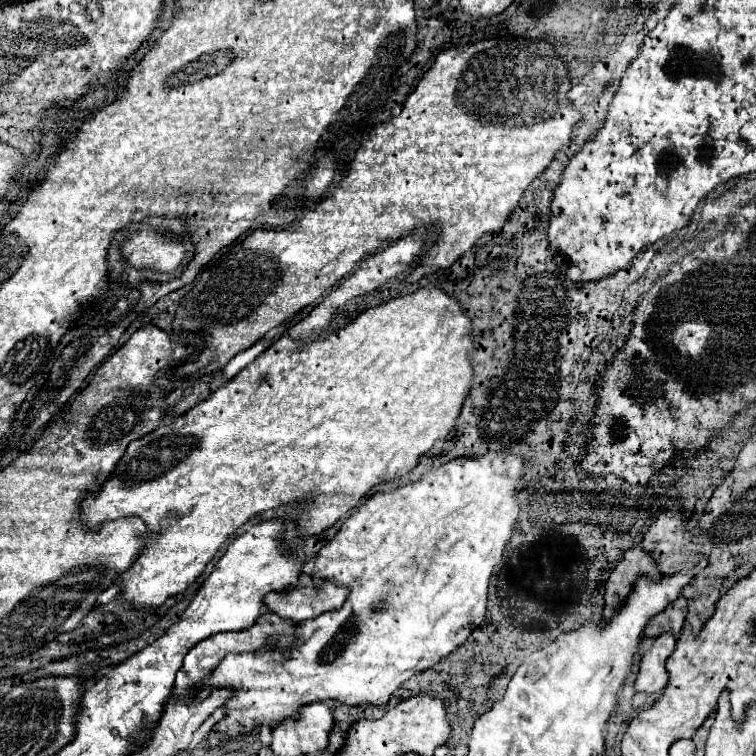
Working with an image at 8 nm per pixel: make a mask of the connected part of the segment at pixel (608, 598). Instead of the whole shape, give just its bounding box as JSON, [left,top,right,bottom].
[603,545,661,619]

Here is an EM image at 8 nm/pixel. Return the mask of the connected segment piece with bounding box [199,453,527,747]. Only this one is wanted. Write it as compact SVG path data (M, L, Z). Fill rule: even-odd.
M493 453L493 455L483 455L483 457L457 457L457 459L451 459L449 463L441 465L441 467L435 467L435 469L427 471L415 483L409 483L409 485L405 485L401 489L375 493L363 505L359 505L359 509L349 519L345 519L345 523L341 525L339 533L321 547L321 551L315 557L315 571L313 571L313 577L315 577L317 585L321 585L323 579L331 579L337 585L347 585L351 589L351 595L347 597L347 601L343 603L341 609L323 613L323 615L319 615L315 619L309 619L309 621L303 621L303 623L297 623L299 641L291 647L289 653L287 651L279 651L279 649L263 649L263 651L239 653L239 655L231 653L217 665L217 669L211 675L211 679L207 679L203 683L203 687L199 691L199 697L203 699L203 697L207 697L207 693L213 687L225 687L225 685L233 687L235 695L225 703L225 707L227 707L225 717L213 727L213 733L207 739L207 747L215 747L221 739L227 739L227 737L237 737L241 733L251 733L253 727L259 727L259 725L275 727L283 719L293 717L301 705L307 705L307 703L313 703L313 701L335 699L335 701L341 701L341 703L347 703L347 705L367 705L367 703L385 705L391 699L391 695L399 689L401 683L405 683L407 679L411 679L419 671L425 671L425 669L433 667L437 661L447 657L461 643L465 643L465 639L471 635L471 631L485 617L489 579L493 575L495 565L503 557L505 545L511 541L513 527L515 527L517 517L519 517L517 495L519 495L519 485L521 485L523 475L525 475L525 465L527 465L527 461L521 455L511 455L511 453Z

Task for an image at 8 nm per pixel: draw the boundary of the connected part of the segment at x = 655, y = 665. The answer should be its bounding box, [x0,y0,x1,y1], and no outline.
[635,633,675,693]

